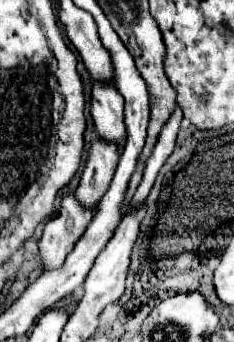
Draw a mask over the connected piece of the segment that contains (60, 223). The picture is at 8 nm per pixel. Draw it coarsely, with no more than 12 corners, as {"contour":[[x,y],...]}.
{"contour":[[62,197],[40,241],[44,269],[64,263],[94,213]]}

